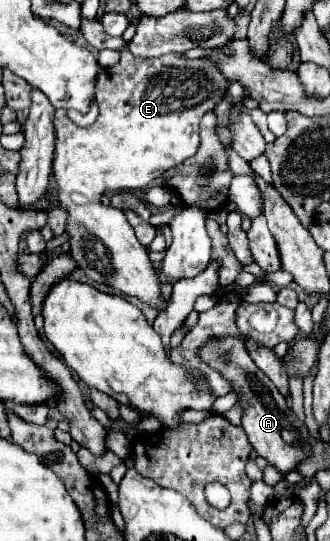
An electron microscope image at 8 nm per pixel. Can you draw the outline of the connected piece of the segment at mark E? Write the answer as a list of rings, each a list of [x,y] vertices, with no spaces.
[[[128,24],[128,28],[126,28],[124,34],[122,34],[126,46],[118,50],[118,52],[120,52],[120,62],[114,64],[114,66],[110,66],[110,68],[102,68],[100,74],[98,74],[98,82],[96,82],[96,90],[98,90],[98,92],[96,92],[96,100],[98,100],[100,114],[98,114],[98,120],[96,120],[96,122],[94,122],[92,126],[80,128],[80,126],[76,126],[74,122],[70,122],[70,120],[66,118],[66,110],[56,110],[56,118],[54,118],[54,126],[56,126],[54,180],[56,180],[56,198],[58,198],[58,206],[64,208],[64,210],[68,210],[68,214],[70,214],[70,216],[68,216],[68,226],[66,226],[66,230],[68,230],[68,234],[70,234],[72,256],[74,256],[74,260],[78,262],[78,266],[84,270],[84,274],[86,274],[90,280],[94,280],[94,282],[98,282],[98,284],[108,284],[108,286],[112,286],[114,290],[118,290],[118,292],[122,292],[122,294],[126,294],[126,296],[136,296],[136,298],[142,300],[146,306],[152,306],[152,308],[156,308],[156,310],[158,310],[158,308],[164,310],[164,308],[168,306],[168,300],[166,300],[166,298],[162,296],[162,292],[160,292],[160,284],[162,284],[162,282],[160,282],[160,276],[158,276],[156,268],[152,266],[152,262],[150,262],[150,258],[148,258],[148,250],[136,240],[136,234],[134,234],[132,226],[128,224],[126,214],[124,214],[124,212],[118,212],[118,210],[112,208],[112,206],[102,206],[100,196],[104,194],[104,190],[148,188],[150,182],[156,180],[156,178],[160,178],[164,172],[168,172],[168,168],[176,168],[176,166],[180,166],[186,158],[190,158],[190,156],[198,150],[198,146],[200,146],[200,136],[198,136],[200,116],[204,116],[204,112],[214,110],[214,106],[226,96],[230,82],[224,80],[224,76],[222,76],[222,72],[218,70],[218,64],[216,64],[214,60],[206,60],[206,58],[190,60],[190,58],[186,58],[184,54],[168,54],[168,56],[164,56],[164,58],[140,58],[140,56],[132,56],[132,52],[128,50],[128,42],[132,40],[134,32],[136,32],[136,26],[134,26],[134,24]]]

